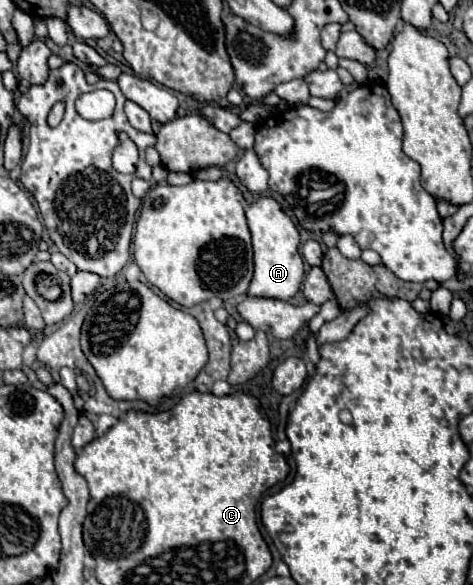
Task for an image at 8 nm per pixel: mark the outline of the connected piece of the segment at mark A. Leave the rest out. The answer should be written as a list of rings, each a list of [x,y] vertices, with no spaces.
[[[260,197],[256,203],[252,203],[246,209],[246,219],[254,247],[254,277],[246,295],[290,301],[298,293],[304,279],[304,261],[298,253],[300,235],[292,219],[282,211],[282,207],[272,197]]]

